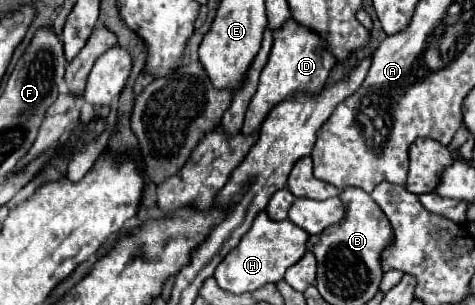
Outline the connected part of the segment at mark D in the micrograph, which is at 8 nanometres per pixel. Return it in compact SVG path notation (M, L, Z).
M294 20L284 24L284 28L280 28L280 30L274 30L274 46L272 46L270 58L268 58L268 64L264 66L264 70L260 74L258 90L250 100L246 120L242 126L242 134L246 134L246 136L254 134L262 126L266 116L282 100L288 100L296 92L316 96L324 88L324 82L326 82L332 66L334 66L334 58L332 58L332 54L326 52L326 42L312 30L296 24Z

